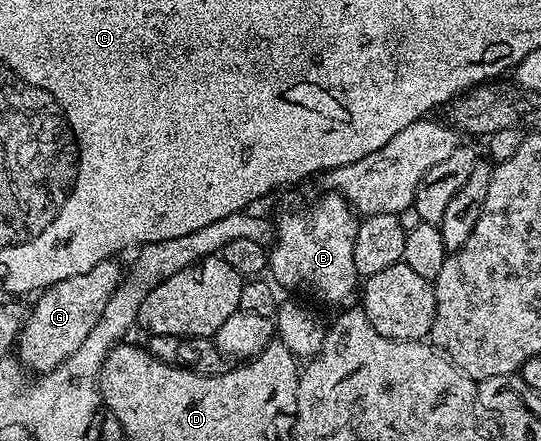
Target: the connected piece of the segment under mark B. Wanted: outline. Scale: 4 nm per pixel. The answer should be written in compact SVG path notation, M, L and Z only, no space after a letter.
M327 191L308 213L299 209L296 213L281 214L274 230L275 239L269 246L269 273L272 273L270 276L276 286L284 285L295 293L304 293L319 301L343 301L354 289L356 292L360 276L357 267L353 267L353 243L359 230L359 221L353 206L342 195Z

